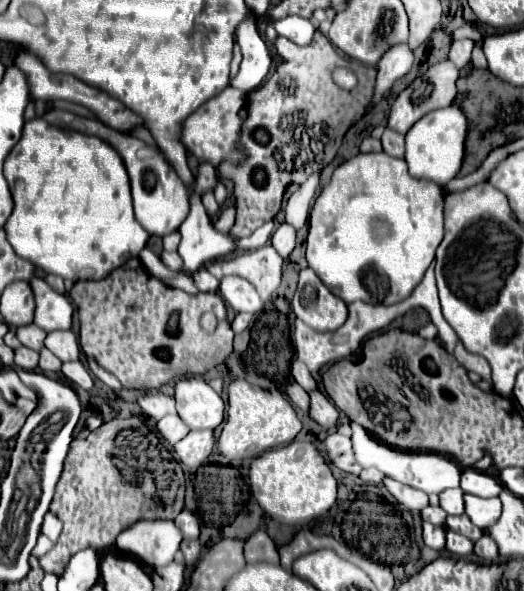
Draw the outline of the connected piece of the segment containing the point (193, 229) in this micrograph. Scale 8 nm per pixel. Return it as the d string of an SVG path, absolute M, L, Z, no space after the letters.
M192 198L192 208L184 224L180 226L182 242L180 242L180 256L184 260L184 274L192 274L204 264L224 258L230 252L234 252L234 242L214 230L200 198Z

